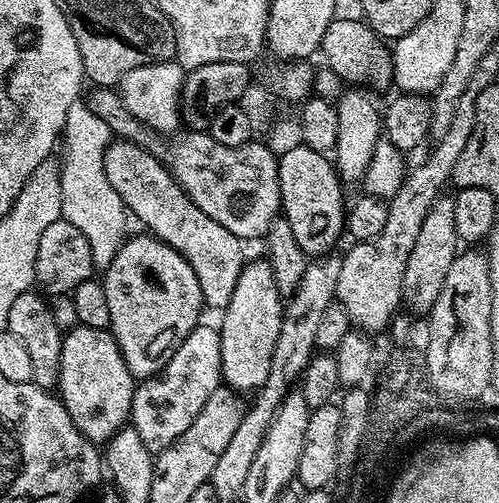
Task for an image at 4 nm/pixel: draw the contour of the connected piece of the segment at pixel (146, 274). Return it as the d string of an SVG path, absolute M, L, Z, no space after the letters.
M131 234L123 242L101 280L108 297L108 330L135 381L160 373L172 361L172 353L184 345L184 337L199 327L198 318L204 312L200 281L196 281L192 265L164 241L141 234Z

